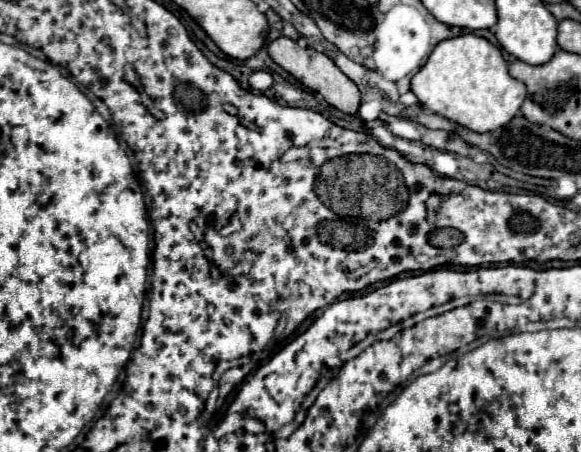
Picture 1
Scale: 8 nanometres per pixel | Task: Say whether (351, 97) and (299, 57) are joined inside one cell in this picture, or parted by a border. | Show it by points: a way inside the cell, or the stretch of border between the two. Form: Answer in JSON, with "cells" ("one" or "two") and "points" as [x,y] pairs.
{"cells":"one","points":[[333,85],[316,79]]}

